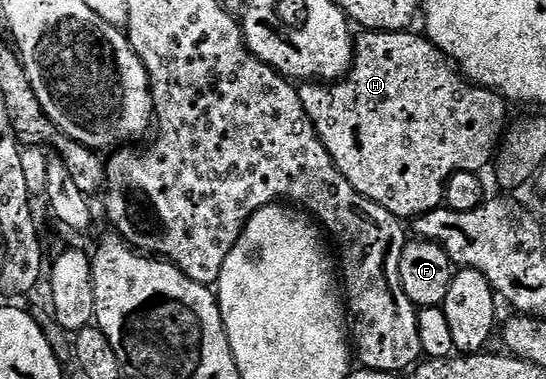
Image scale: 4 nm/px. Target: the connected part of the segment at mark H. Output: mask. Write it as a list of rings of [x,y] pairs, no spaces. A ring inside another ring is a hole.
[[[415,30],[405,32],[372,32],[362,33],[363,37],[355,40],[355,59],[351,65],[351,71],[338,82],[307,82],[299,88],[299,97],[306,110],[308,118],[313,122],[315,133],[321,138],[327,152],[333,158],[337,170],[355,187],[355,190],[365,198],[369,198],[377,206],[389,210],[389,214],[399,217],[400,221],[407,222],[412,218],[425,215],[436,208],[444,207],[447,194],[447,183],[451,176],[458,172],[482,173],[482,168],[492,163],[504,132],[509,127],[507,120],[508,101],[500,96],[493,88],[484,88],[481,84],[472,82],[464,76],[462,71],[441,51],[436,44],[431,43],[426,35],[415,33]]]

